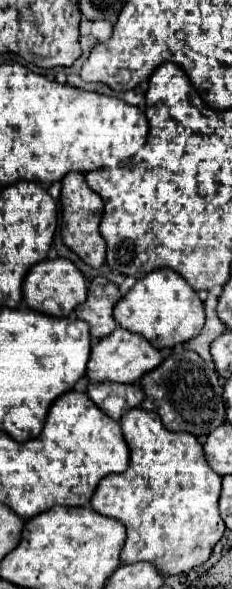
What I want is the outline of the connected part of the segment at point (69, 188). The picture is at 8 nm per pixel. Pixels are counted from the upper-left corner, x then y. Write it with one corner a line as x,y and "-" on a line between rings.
72,171
72,173
68,173
62,179
60,203
62,203
62,225
60,225
60,231
62,231
62,239
64,239
66,247
70,247
86,265
98,269
104,263
104,259
106,259
106,243
104,243
104,237
98,231
100,217
104,213
102,197
98,193
94,193
86,185
82,173

